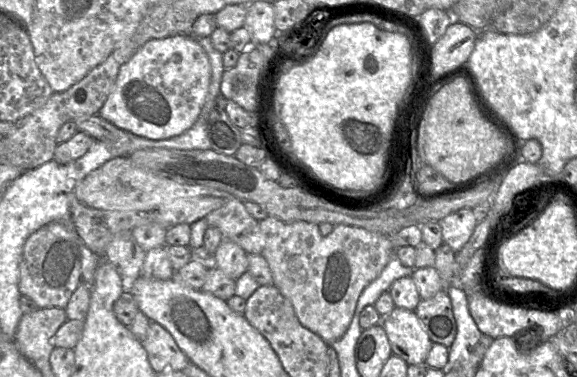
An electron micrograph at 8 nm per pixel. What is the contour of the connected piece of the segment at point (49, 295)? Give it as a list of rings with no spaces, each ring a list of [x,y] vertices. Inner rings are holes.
[[[51,222],[26,240],[19,265],[19,291],[39,308],[65,309],[73,292],[81,283],[80,237],[74,228]]]

